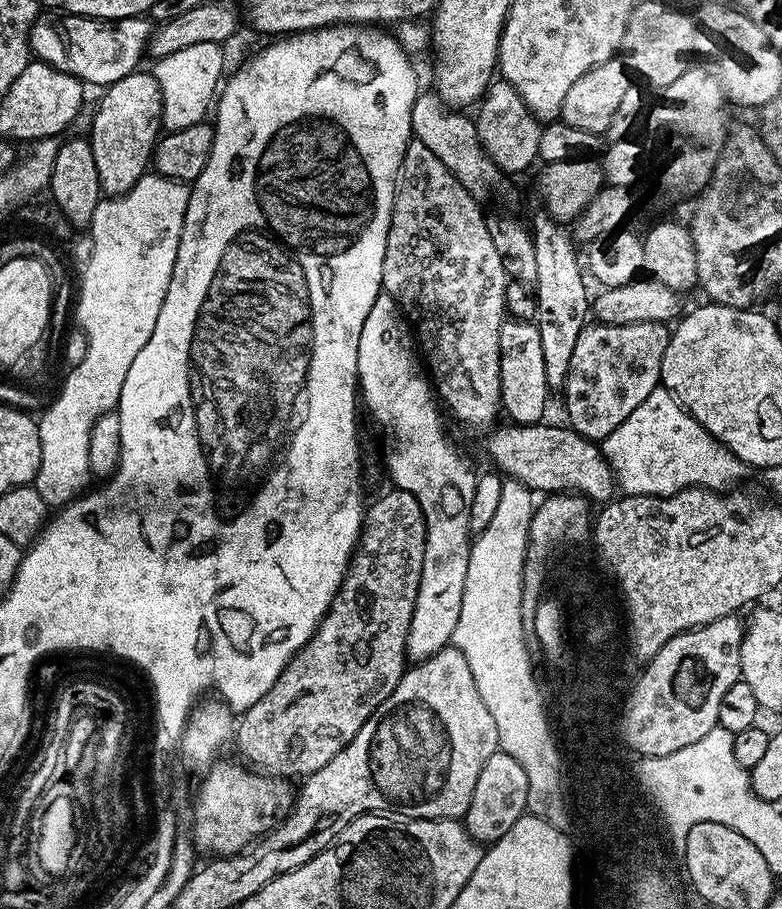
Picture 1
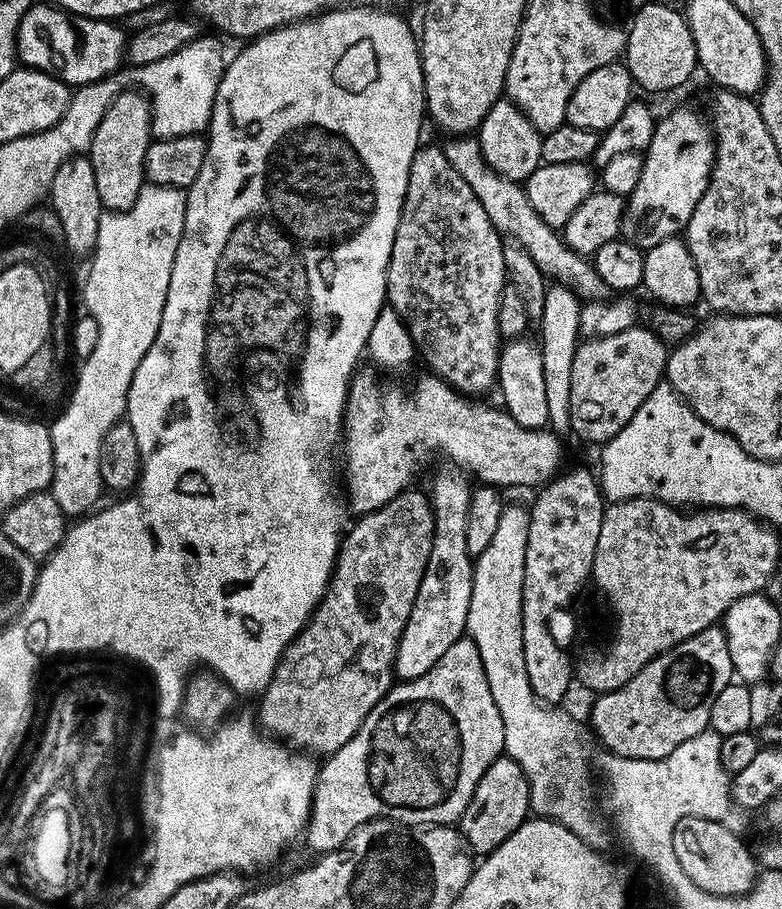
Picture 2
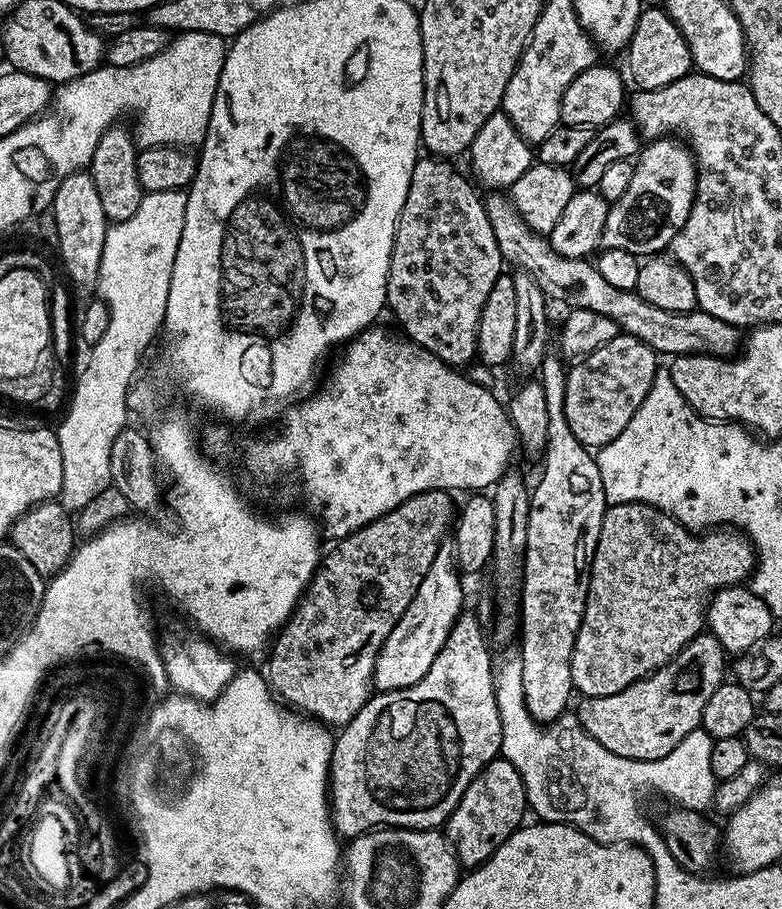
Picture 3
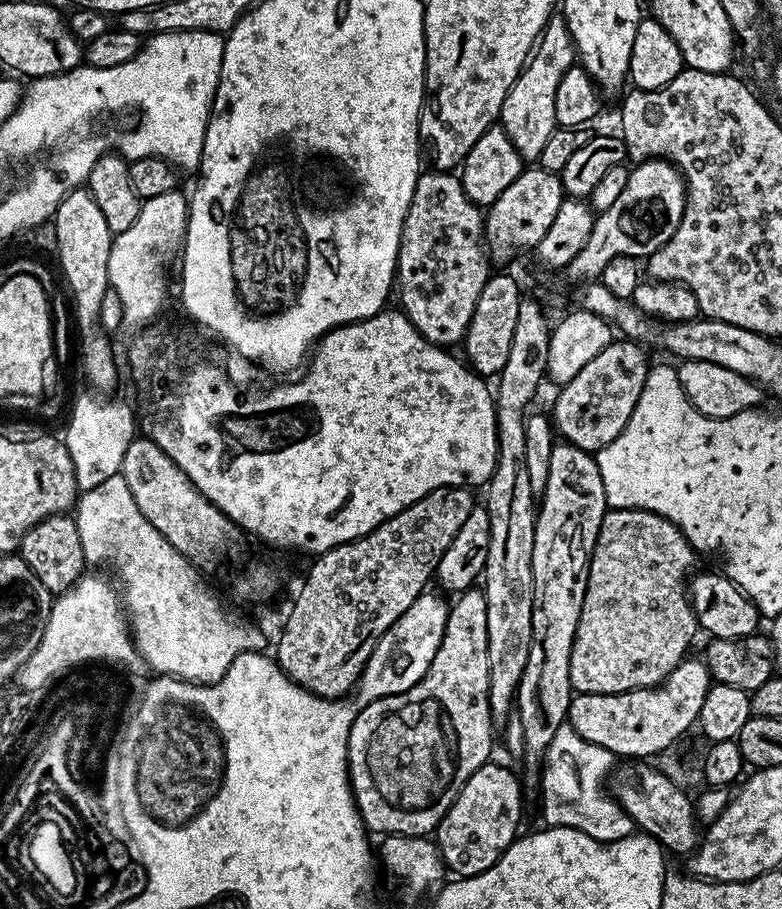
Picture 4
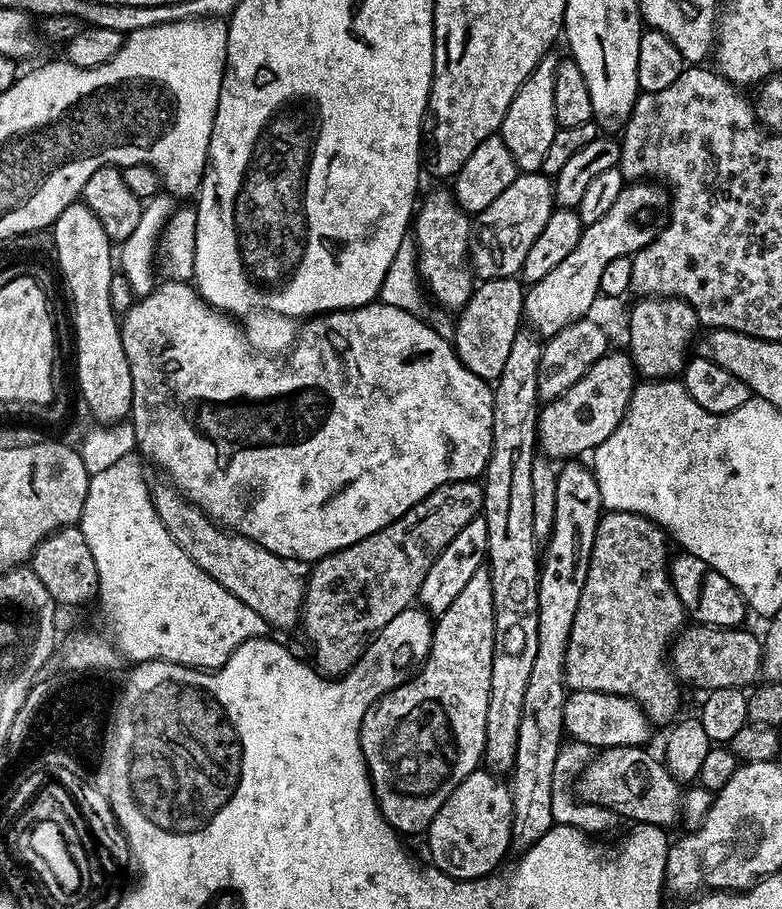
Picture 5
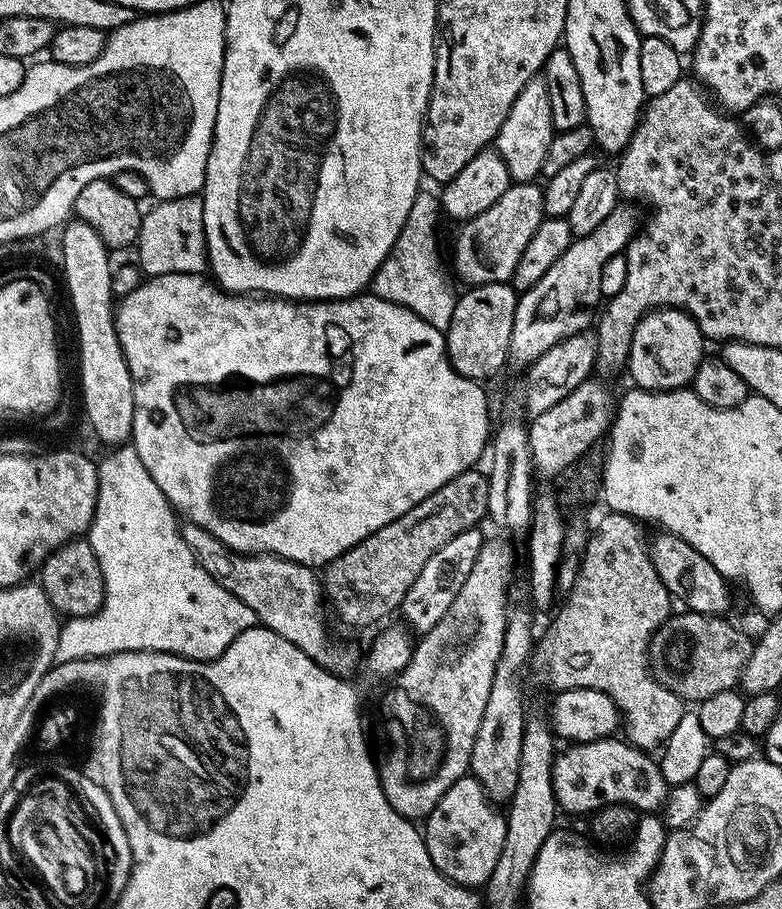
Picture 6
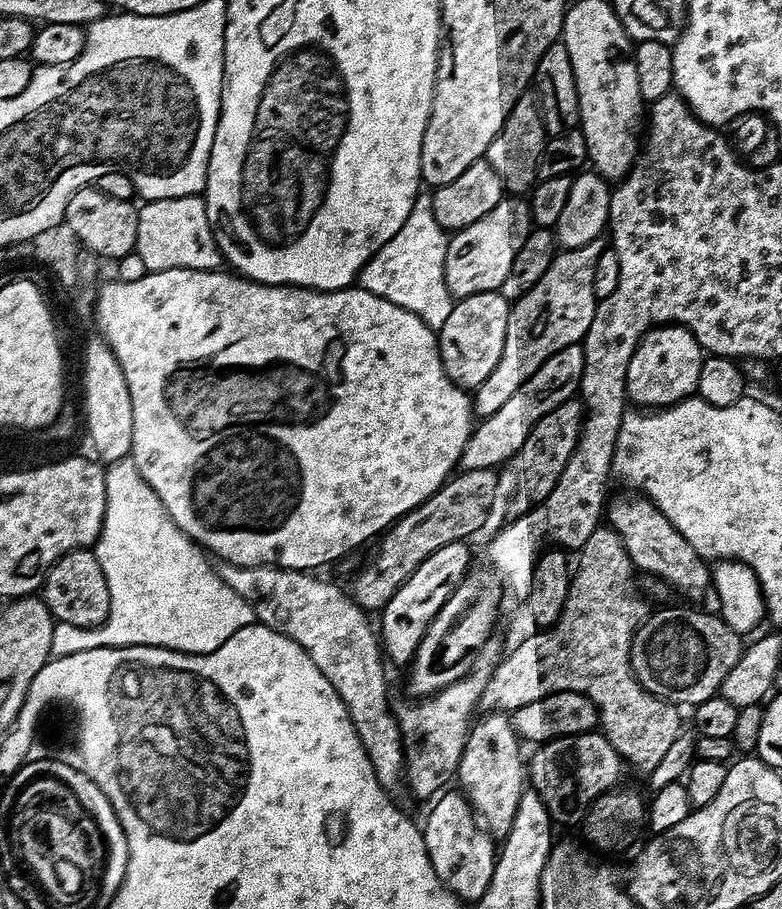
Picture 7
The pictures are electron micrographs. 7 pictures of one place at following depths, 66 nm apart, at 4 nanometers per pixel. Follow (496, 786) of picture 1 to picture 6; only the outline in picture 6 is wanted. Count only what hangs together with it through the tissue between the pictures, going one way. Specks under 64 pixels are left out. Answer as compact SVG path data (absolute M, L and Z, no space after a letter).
M465 774L438 798L438 806L423 821L422 831L426 850L430 850L430 858L434 866L448 880L460 884L463 888L473 890L487 885L488 879L494 874L494 866L498 866L498 854L502 854L502 842L506 842L506 816L503 811L496 812L497 805L488 799L484 787L478 783L475 776Z

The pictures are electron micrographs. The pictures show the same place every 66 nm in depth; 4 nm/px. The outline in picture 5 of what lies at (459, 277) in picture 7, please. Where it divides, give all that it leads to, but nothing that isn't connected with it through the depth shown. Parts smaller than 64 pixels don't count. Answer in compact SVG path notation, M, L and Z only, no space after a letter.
M541 171L516 175L514 182L510 182L510 186L506 186L506 190L502 190L502 194L498 194L498 198L486 206L486 210L475 213L472 232L468 236L468 258L473 273L481 281L516 276L523 269L530 246L534 246L534 238L542 234L542 226L546 226L553 210L553 181L549 177Z

